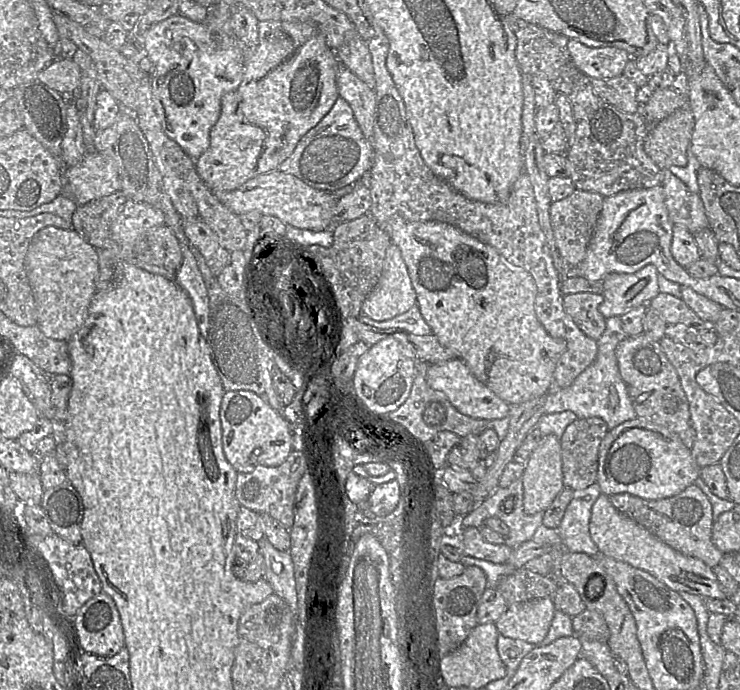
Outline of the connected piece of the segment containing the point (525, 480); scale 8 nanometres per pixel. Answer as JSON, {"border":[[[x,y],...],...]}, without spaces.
{"border":[[[554,435],[540,441],[520,478],[523,484],[523,510],[532,515],[545,511],[565,489],[563,484],[561,444]]]}

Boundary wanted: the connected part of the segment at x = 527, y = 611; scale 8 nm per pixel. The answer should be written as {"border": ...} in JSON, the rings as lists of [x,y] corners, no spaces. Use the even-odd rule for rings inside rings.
{"border":[[[551,598],[509,605],[496,621],[499,635],[528,643],[541,643],[556,613]]]}

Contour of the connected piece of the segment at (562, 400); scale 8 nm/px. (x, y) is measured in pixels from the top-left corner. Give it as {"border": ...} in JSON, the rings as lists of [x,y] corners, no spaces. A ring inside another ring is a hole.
{"border":[[[620,317],[607,318],[605,330],[597,340],[597,356],[594,362],[579,374],[570,386],[553,389],[545,395],[543,414],[571,411],[578,419],[597,417],[607,424],[609,430],[623,422],[636,419],[637,415],[627,386],[621,378],[616,358],[616,348],[626,337],[628,336],[623,330]]]}

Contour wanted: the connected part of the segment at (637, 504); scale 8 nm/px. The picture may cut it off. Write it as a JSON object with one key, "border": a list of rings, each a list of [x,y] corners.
{"border":[[[692,484],[675,496],[659,500],[646,500],[628,493],[611,495],[609,500],[619,512],[635,520],[665,544],[686,556],[702,560],[712,569],[724,555],[711,538],[714,524],[712,504],[697,485]]]}

